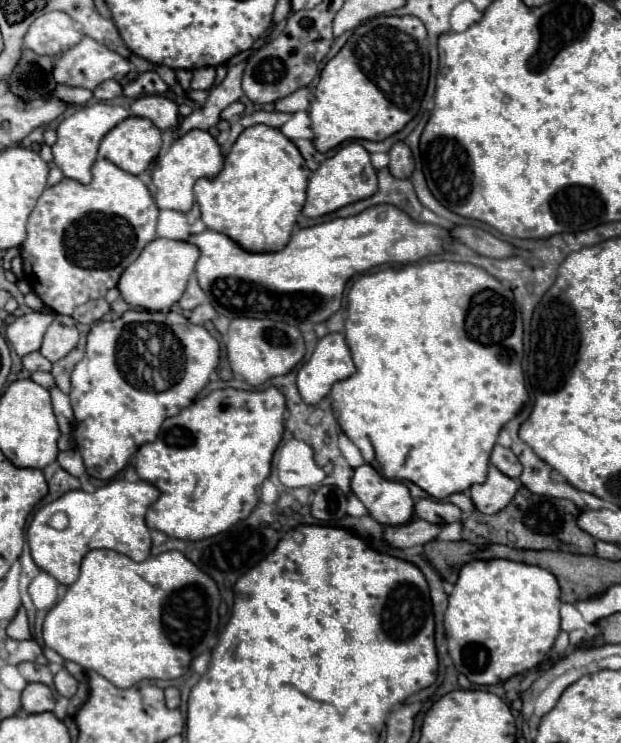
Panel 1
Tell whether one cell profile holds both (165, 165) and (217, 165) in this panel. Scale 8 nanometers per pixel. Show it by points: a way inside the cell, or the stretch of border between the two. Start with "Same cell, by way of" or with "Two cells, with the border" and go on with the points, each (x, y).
Same cell, by way of (183, 167)

